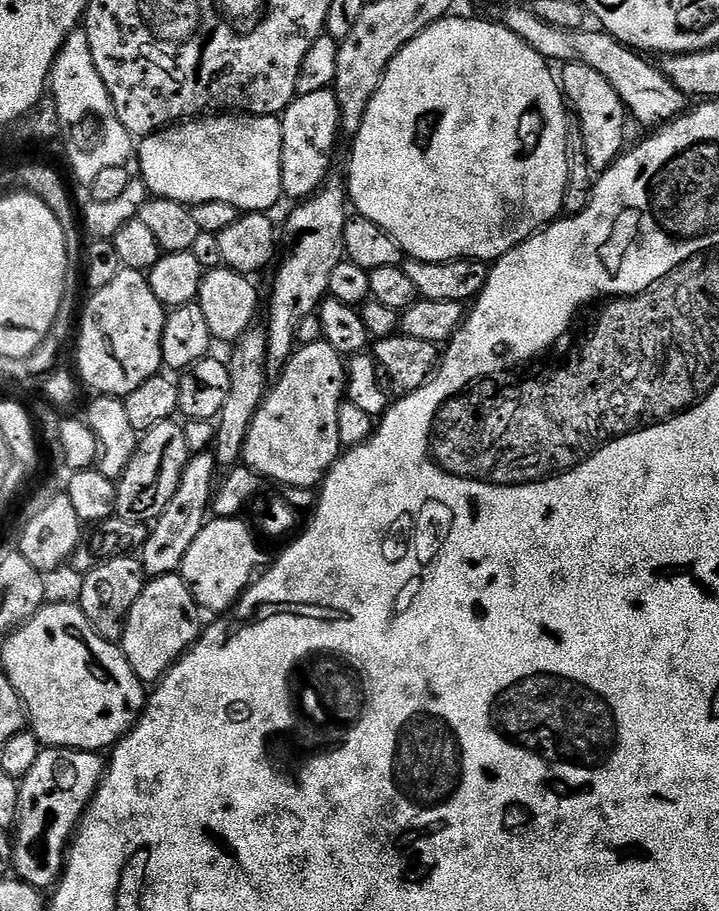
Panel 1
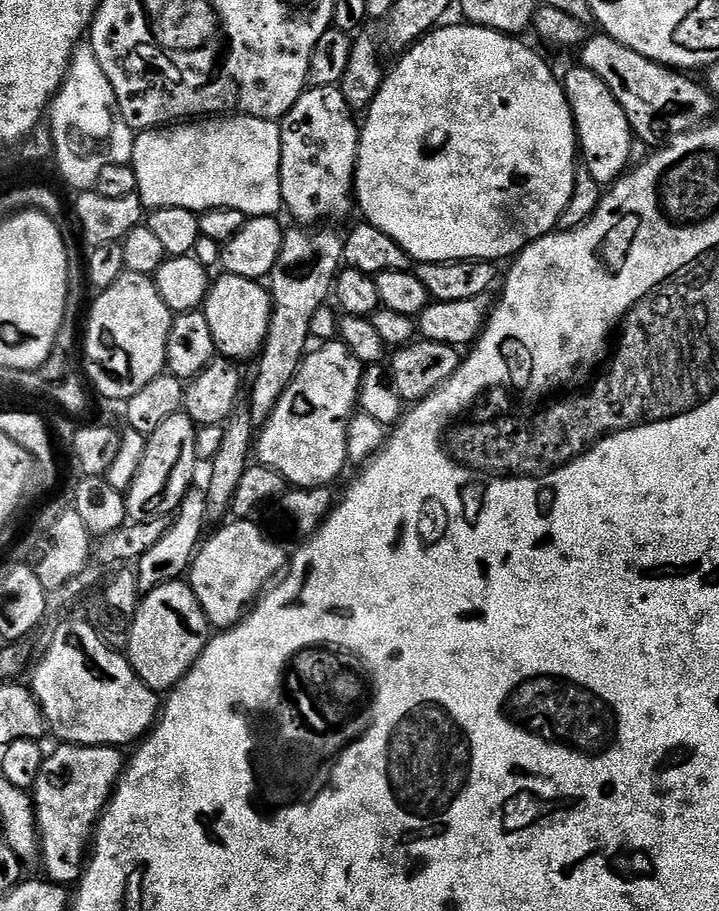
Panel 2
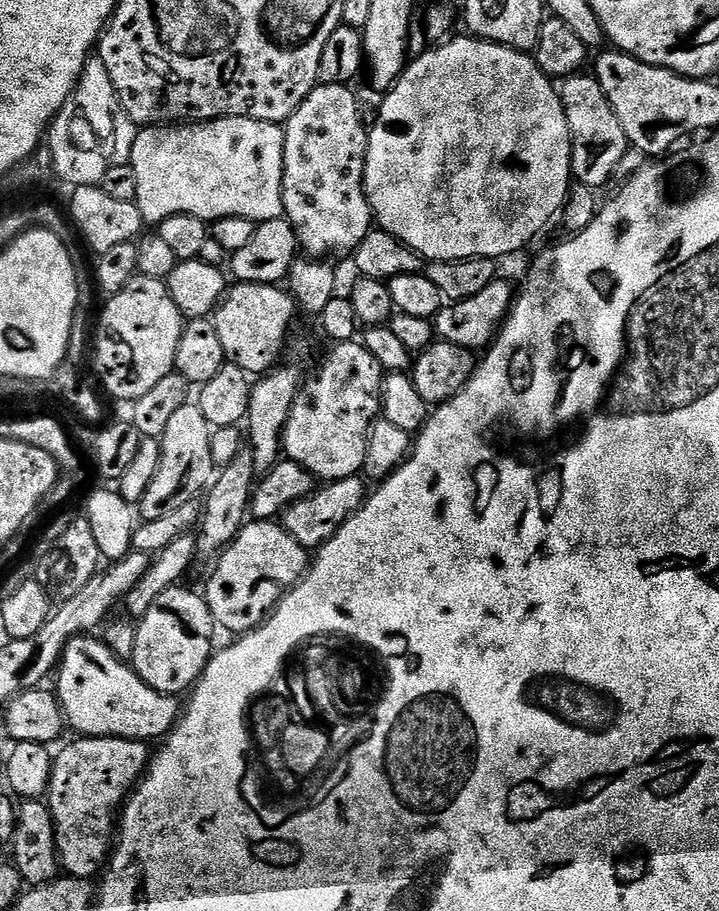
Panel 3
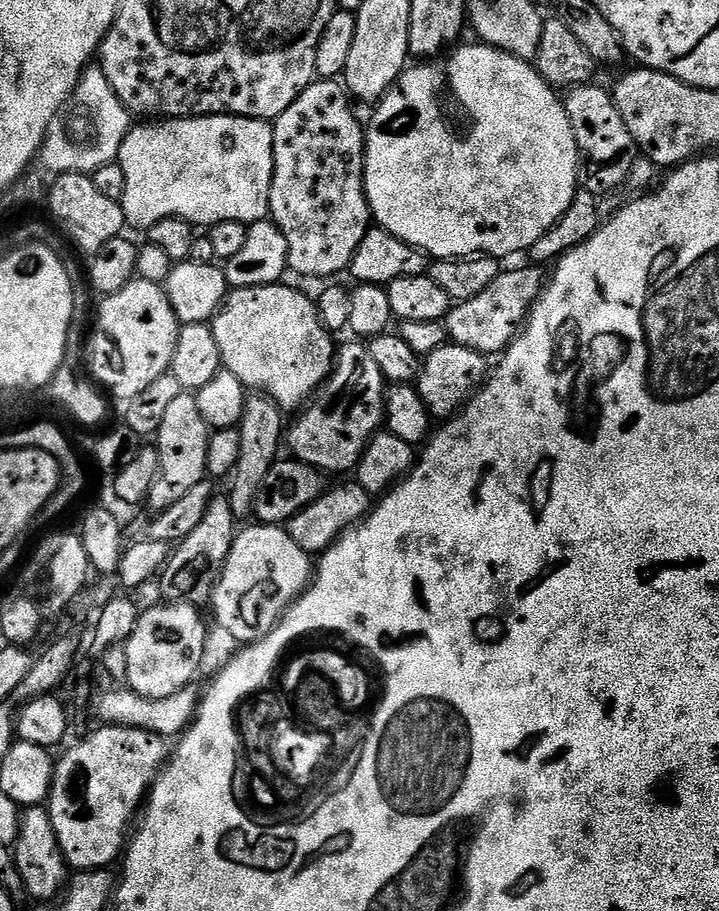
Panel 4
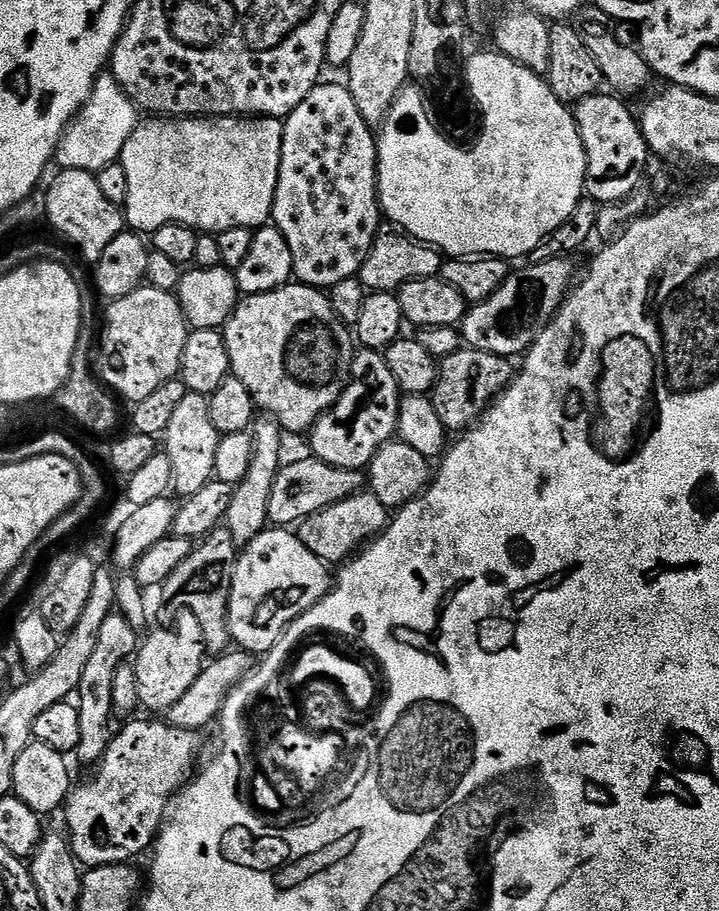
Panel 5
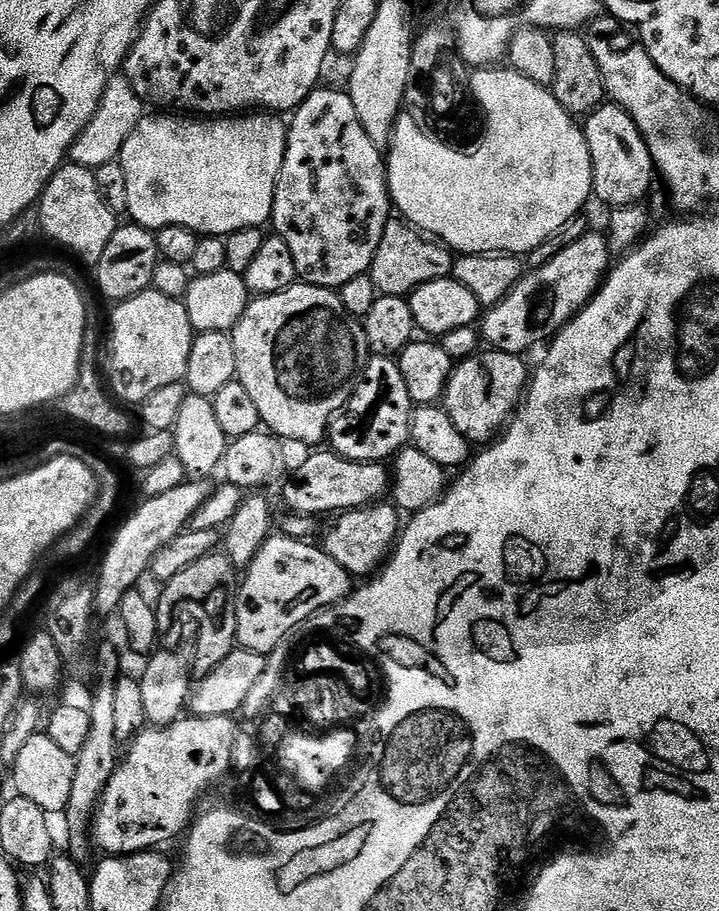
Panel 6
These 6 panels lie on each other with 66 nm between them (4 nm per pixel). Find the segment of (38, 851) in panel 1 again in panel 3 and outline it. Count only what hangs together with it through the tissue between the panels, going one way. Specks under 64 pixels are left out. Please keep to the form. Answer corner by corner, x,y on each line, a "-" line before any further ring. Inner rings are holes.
109,736
76,738
59,753
55,753
52,773
48,782
46,803
52,812
52,825
56,828
56,855
61,869
79,880
95,877
110,856
110,841
114,836
114,825
126,797
134,785
143,777
150,763
150,748
143,740
119,740

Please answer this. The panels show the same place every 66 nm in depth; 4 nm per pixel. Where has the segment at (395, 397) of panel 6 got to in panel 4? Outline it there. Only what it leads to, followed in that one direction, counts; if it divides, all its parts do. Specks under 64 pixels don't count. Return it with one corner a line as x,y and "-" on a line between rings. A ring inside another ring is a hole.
348,344
345,348
343,345
339,349
334,371
322,388
325,396
321,395
299,413
301,416
297,418
296,425
293,428
291,425
286,436
287,443
292,443
291,455
319,468
324,474
351,473
360,463
372,437
381,431
386,420
384,374
367,347
360,344

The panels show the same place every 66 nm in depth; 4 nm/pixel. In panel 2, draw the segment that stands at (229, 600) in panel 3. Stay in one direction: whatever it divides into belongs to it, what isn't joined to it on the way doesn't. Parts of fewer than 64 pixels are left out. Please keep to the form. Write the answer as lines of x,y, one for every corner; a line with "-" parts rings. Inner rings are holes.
236,518
231,522
201,543
186,573
187,583
192,585
202,610
208,615
209,625
216,630
236,627
265,589
285,571
290,560
283,546
264,536
258,525
251,524
251,519

